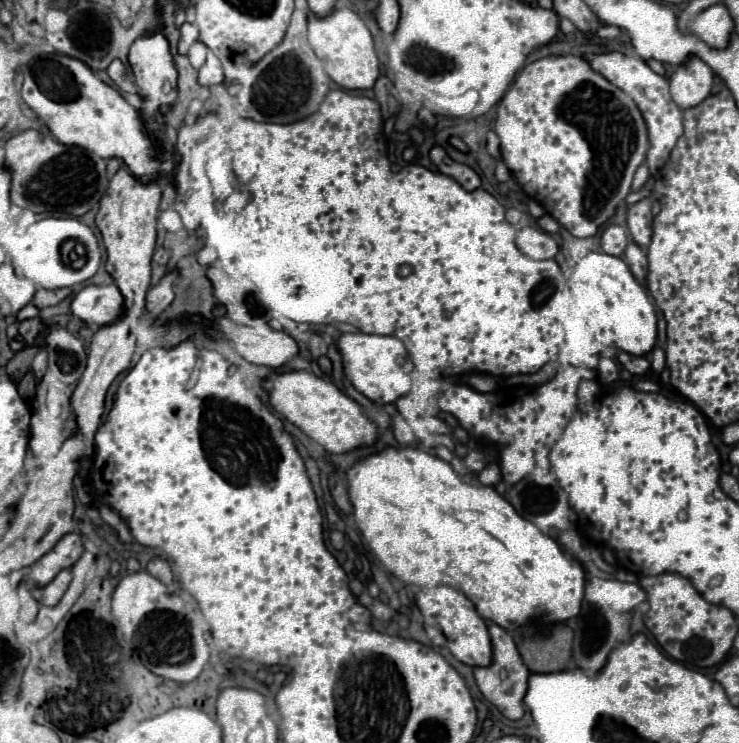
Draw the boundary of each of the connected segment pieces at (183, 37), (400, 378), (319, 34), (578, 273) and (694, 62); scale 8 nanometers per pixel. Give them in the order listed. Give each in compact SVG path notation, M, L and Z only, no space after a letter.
M184 22L182 28L180 28L178 52L180 52L180 54L186 54L188 48L190 48L190 44L192 44L194 40L198 40L198 28L196 28L194 24L190 24L190 22Z
M346 332L338 338L336 348L342 356L344 374L352 386L378 404L396 402L410 390L414 362L410 360L404 344L394 336L364 334L364 332Z
M338 8L324 18L308 14L308 40L322 60L328 76L346 90L368 90L378 80L378 56L374 52L372 34L362 18L350 8Z
M588 252L578 260L570 278L570 290L576 306L586 316L598 342L616 346L634 356L648 354L656 344L656 310L646 294L644 286L632 276L628 264L604 252Z
M690 54L688 60L676 66L670 74L670 96L682 108L692 108L700 104L712 90L714 72L712 68L700 60L698 56Z

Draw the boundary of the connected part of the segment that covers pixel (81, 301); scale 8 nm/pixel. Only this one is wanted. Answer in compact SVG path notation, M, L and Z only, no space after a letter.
M116 284L86 286L74 296L72 314L84 322L108 326L124 314L124 298Z

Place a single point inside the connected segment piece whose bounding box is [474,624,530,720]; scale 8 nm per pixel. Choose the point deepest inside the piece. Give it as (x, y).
(504, 682)

